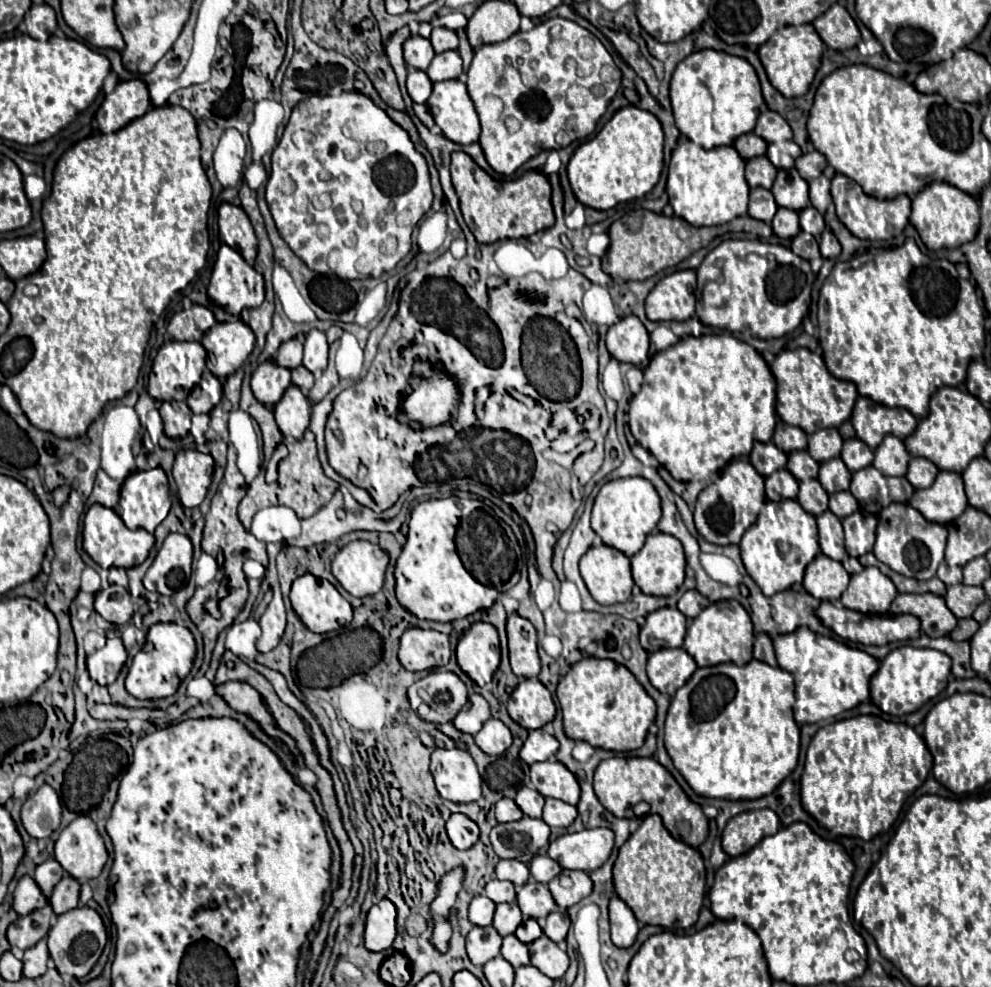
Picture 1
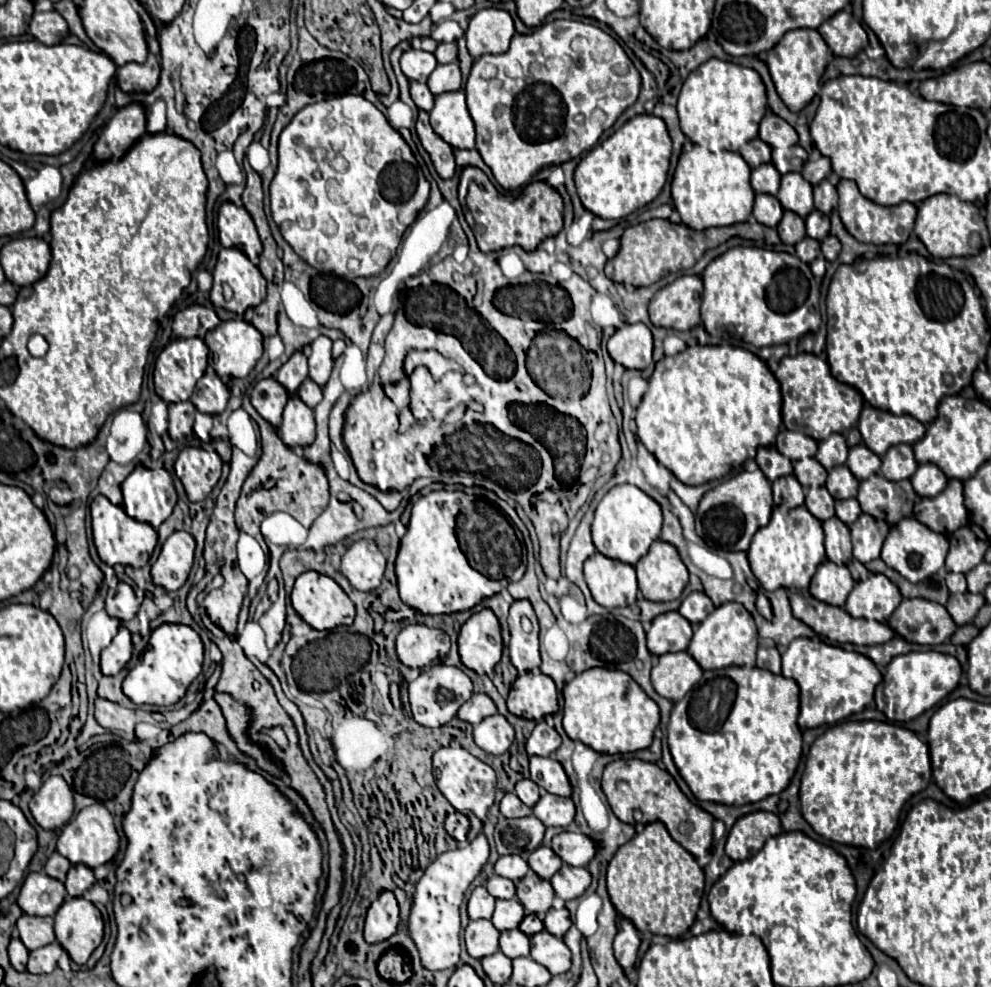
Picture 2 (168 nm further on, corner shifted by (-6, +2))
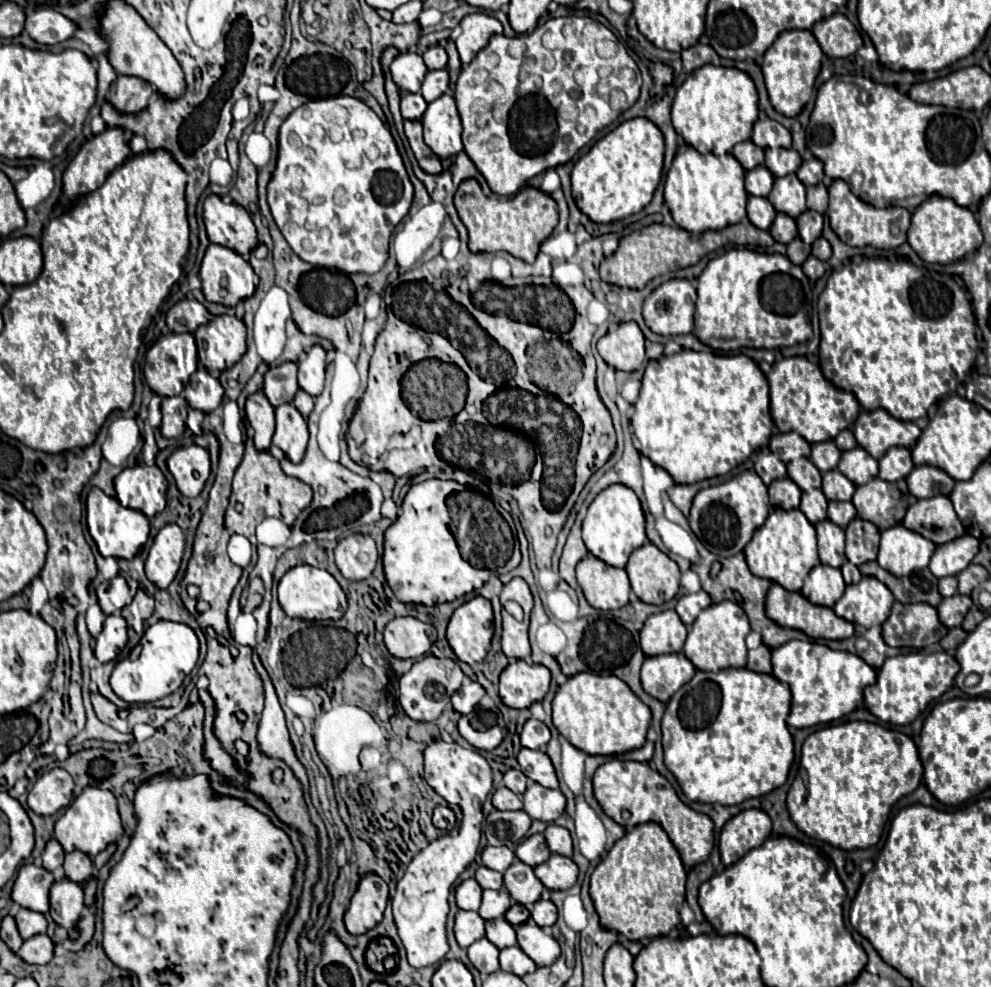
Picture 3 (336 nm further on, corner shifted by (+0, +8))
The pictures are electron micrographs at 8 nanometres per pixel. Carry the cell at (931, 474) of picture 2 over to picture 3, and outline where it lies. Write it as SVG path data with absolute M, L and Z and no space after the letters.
M915 466L907 476L909 492L915 498L933 498L933 496L949 496L955 480L945 472L933 466Z

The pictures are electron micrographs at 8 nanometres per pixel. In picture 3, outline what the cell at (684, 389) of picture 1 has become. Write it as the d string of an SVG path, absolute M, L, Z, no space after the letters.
M681 350L673 356L661 356L645 368L631 426L639 440L641 454L667 470L677 484L695 484L723 476L769 442L773 430L773 420L769 418L769 384L759 366L745 354L719 356L713 352Z

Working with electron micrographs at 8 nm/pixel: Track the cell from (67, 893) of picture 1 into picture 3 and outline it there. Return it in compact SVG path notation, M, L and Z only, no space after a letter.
M77 850L67 852L63 868L65 868L65 876L73 882L79 882L79 884L83 884L93 874L91 856L85 856L85 852L77 852Z

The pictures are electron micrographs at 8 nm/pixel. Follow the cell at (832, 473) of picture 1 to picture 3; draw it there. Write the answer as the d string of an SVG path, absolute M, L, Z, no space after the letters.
M831 470L823 474L823 492L827 500L851 500L855 492L855 484L847 480L839 470Z

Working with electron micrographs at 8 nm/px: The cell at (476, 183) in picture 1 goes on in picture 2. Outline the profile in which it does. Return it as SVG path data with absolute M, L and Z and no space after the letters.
M465 166L459 176L459 202L481 252L495 252L509 246L535 250L541 240L555 236L563 228L563 200L555 188L541 180L527 184L521 194L501 194L483 170Z

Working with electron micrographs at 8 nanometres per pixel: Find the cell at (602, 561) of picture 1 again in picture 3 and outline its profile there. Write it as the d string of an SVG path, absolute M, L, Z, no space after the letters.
M587 556L577 564L577 584L587 602L597 610L617 610L629 600L629 578L623 568L613 568L595 556Z

